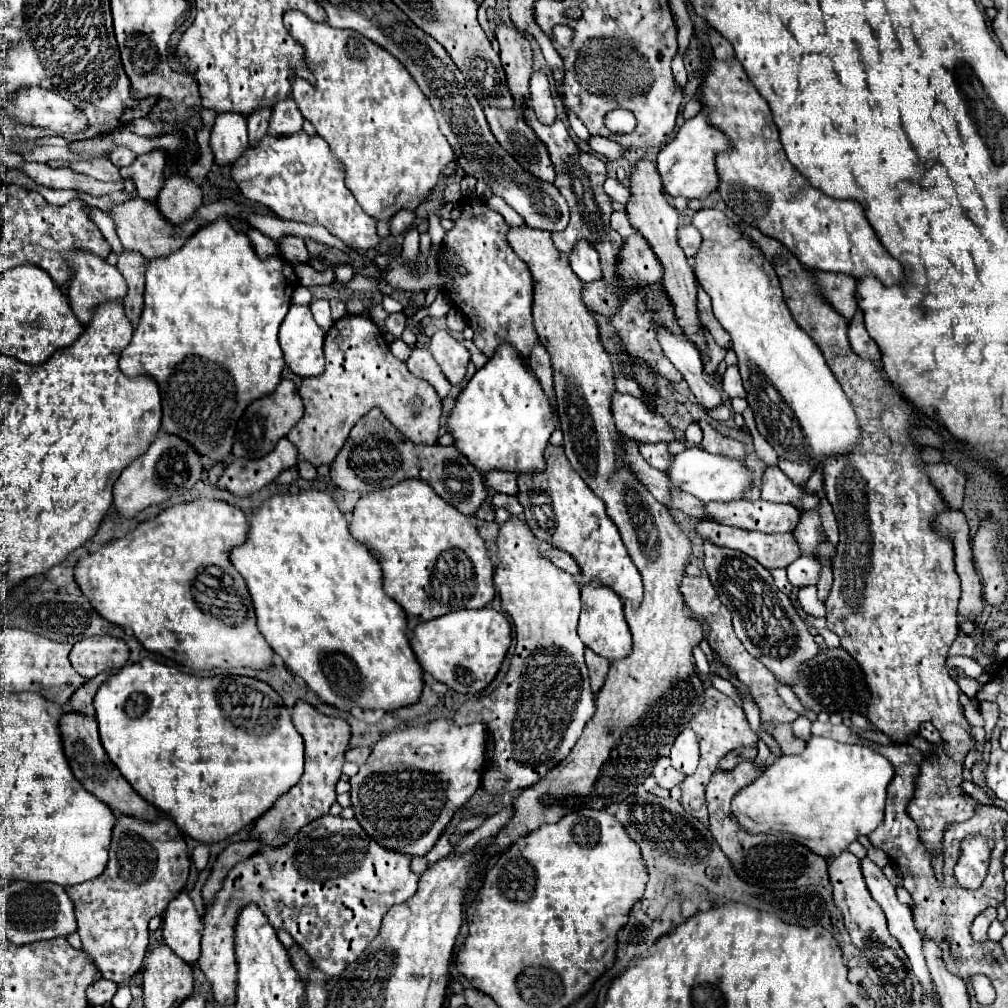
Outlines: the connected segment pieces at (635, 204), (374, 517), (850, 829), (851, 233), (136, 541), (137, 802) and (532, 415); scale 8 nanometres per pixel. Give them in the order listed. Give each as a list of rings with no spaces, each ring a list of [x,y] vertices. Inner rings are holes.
[[[640,159],[634,165],[634,171],[630,173],[632,185],[632,197],[626,205],[628,217],[632,221],[632,225],[636,225],[638,233],[644,235],[644,239],[652,245],[656,257],[660,257],[660,263],[664,267],[664,277],[662,277],[662,285],[664,289],[668,289],[668,297],[672,297],[672,303],[676,305],[676,317],[680,321],[680,327],[684,329],[684,333],[688,335],[688,339],[692,339],[698,347],[704,347],[704,339],[700,337],[702,333],[702,325],[698,321],[696,315],[696,279],[694,279],[694,271],[688,263],[688,259],[684,257],[684,251],[678,245],[678,211],[666,201],[664,191],[662,191],[662,181],[656,173],[654,163],[650,163],[648,159]]]
[[[400,481],[394,487],[360,497],[352,513],[350,533],[378,557],[386,595],[420,621],[430,621],[456,609],[480,609],[494,599],[494,565],[488,557],[484,539],[478,535],[470,519],[448,505],[426,481]]]
[[[810,737],[800,755],[782,755],[764,771],[764,775],[744,787],[732,801],[732,813],[750,833],[784,831],[796,841],[808,845],[814,853],[832,859],[860,835],[872,833],[882,823],[886,787],[894,779],[894,773],[892,763],[870,747],[838,743],[826,737]]]
[[[714,61],[708,67],[708,73],[704,77],[704,91],[702,91],[702,103],[710,107],[710,123],[716,125],[720,131],[724,131],[730,141],[732,149],[728,153],[722,153],[718,157],[718,173],[720,173],[720,185],[718,191],[722,199],[728,203],[728,207],[734,209],[734,213],[748,225],[756,227],[768,237],[778,239],[782,245],[786,245],[796,259],[812,269],[812,271],[832,271],[832,273],[844,273],[854,279],[864,277],[876,277],[882,285],[898,285],[904,281],[904,269],[900,261],[896,261],[880,243],[874,229],[870,227],[864,209],[858,201],[840,201],[824,195],[822,191],[814,189],[804,175],[800,175],[792,163],[786,159],[786,153],[780,143],[778,127],[772,121],[770,105],[768,101],[756,91],[752,81],[748,79],[742,65],[734,61]]]
[[[200,497],[200,499],[194,499],[194,501],[180,503],[180,505],[172,505],[172,507],[164,509],[154,519],[140,523],[126,537],[116,539],[114,543],[104,545],[98,553],[92,553],[92,555],[80,559],[78,565],[76,565],[76,569],[74,569],[74,579],[80,585],[84,597],[88,597],[88,601],[92,603],[92,607],[100,613],[100,617],[104,617],[106,621],[110,621],[114,625],[120,625],[124,629],[134,631],[136,639],[144,645],[144,649],[148,649],[152,653],[160,653],[160,655],[164,655],[168,659],[174,659],[180,665],[186,665],[186,667],[198,669],[198,671],[212,669],[212,667],[252,667],[252,669],[268,669],[272,665],[272,653],[274,651],[270,649],[270,645],[266,643],[266,639],[262,637],[262,633],[256,629],[256,615],[254,615],[254,609],[252,609],[250,593],[246,589],[244,579],[240,577],[240,573],[232,567],[232,563],[228,559],[228,553],[230,553],[232,545],[240,545],[240,541],[244,541],[244,537],[246,537],[246,531],[248,531],[248,521],[246,521],[244,513],[238,507],[234,507],[234,505],[226,503],[226,501],[220,501],[220,499],[204,499],[204,497]]]
[[[68,711],[60,717],[58,727],[60,727],[60,735],[62,735],[64,755],[70,763],[72,773],[84,785],[84,789],[88,789],[92,795],[96,795],[100,801],[104,801],[112,811],[132,815],[132,817],[140,817],[140,819],[146,819],[146,821],[152,821],[152,819],[158,817],[156,807],[150,805],[148,801],[144,801],[128,785],[128,781],[122,777],[122,773],[116,769],[116,765],[112,765],[112,761],[104,753],[100,737],[98,737],[98,723],[96,723],[94,717],[88,717],[88,715],[76,713],[76,711]]]
[[[500,345],[456,399],[448,431],[454,437],[454,445],[482,473],[490,469],[536,473],[546,469],[544,449],[556,423],[550,399],[536,375],[512,345]]]

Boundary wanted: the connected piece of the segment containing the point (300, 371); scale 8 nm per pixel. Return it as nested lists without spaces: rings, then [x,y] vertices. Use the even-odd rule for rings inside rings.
[[[292,305],[280,325],[280,347],[288,367],[300,377],[324,371],[324,331],[316,325],[310,307]]]

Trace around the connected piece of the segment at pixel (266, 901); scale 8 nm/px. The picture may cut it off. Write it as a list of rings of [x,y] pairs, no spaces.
[[[324,815],[306,827],[302,827],[302,833],[296,833],[286,845],[276,849],[262,849],[254,855],[250,855],[246,861],[236,863],[226,879],[222,881],[222,887],[216,891],[214,899],[208,903],[204,911],[204,933],[202,933],[202,953],[198,959],[200,967],[212,967],[212,989],[218,993],[218,1003],[232,1005],[236,999],[236,955],[232,949],[232,925],[236,919],[236,913],[240,909],[254,901],[258,903],[260,911],[270,919],[270,925],[280,931],[288,931],[296,945],[300,945],[310,959],[324,969],[330,977],[340,977],[342,971],[354,963],[364,949],[374,941],[382,915],[398,903],[408,901],[418,889],[418,875],[410,869],[410,857],[392,849],[386,849],[372,841],[368,833],[360,827],[356,819],[342,819]]]

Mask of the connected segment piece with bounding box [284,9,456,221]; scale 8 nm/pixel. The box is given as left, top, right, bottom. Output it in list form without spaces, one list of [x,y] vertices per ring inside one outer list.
[[[296,9],[284,15],[284,25],[294,41],[304,47],[304,61],[316,77],[316,85],[294,77],[292,99],[298,103],[302,115],[312,121],[316,133],[328,141],[332,153],[344,161],[348,189],[352,189],[360,207],[378,221],[390,219],[400,209],[416,209],[434,189],[440,171],[456,159],[456,153],[440,133],[434,111],[414,77],[392,53],[352,29],[334,29],[328,23],[316,23]]]

